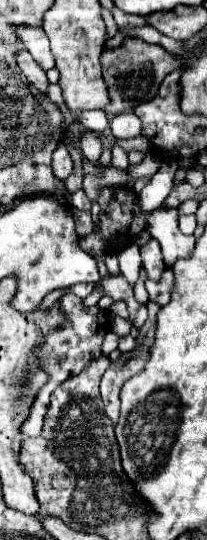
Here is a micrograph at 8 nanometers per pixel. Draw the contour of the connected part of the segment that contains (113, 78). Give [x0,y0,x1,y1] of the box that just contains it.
[101,38,181,114]

